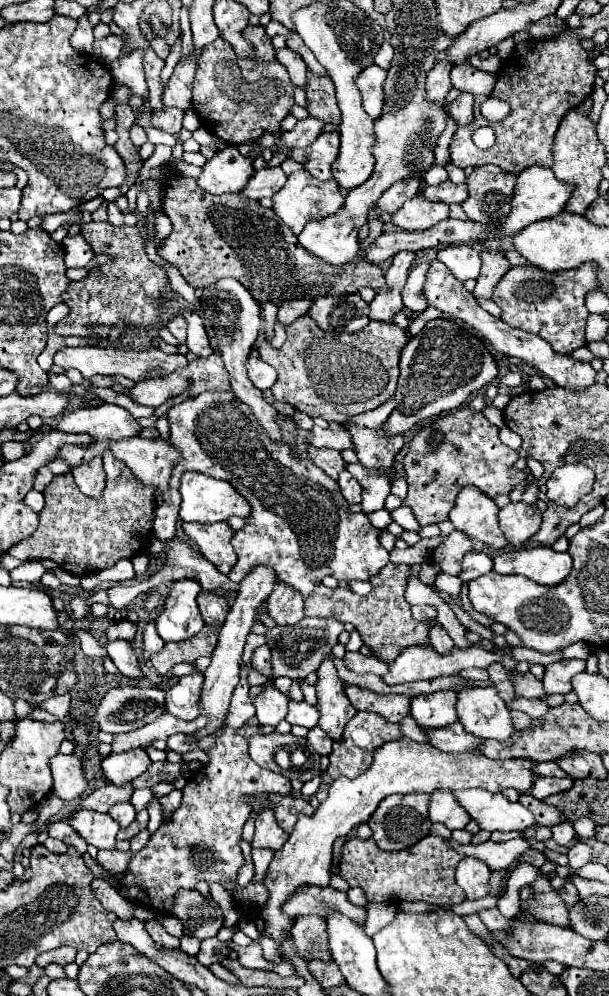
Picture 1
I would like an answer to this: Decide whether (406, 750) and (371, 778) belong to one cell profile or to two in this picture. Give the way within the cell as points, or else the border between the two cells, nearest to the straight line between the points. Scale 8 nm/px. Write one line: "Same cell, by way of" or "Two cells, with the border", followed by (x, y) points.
Same cell, by way of (393, 770)

